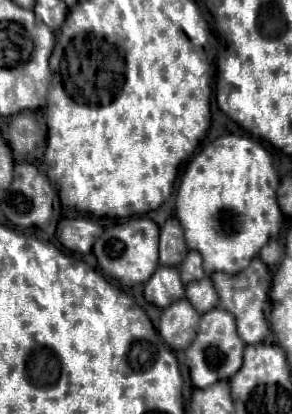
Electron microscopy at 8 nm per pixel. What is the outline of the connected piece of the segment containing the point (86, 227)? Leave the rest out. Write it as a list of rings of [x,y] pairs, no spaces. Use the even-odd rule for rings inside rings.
[[[88,217],[63,218],[57,225],[57,237],[63,247],[75,253],[89,253],[103,227]]]

